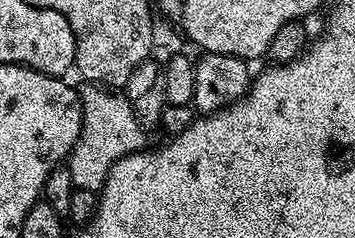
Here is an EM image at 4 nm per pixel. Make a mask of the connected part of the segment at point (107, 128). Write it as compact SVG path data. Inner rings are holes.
M91 83L79 90L82 103L82 131L76 140L76 146L69 155L66 166L73 186L78 189L104 188L108 173L127 153L139 153L145 148L145 130L140 128L138 119L130 107L123 92L113 91Z

